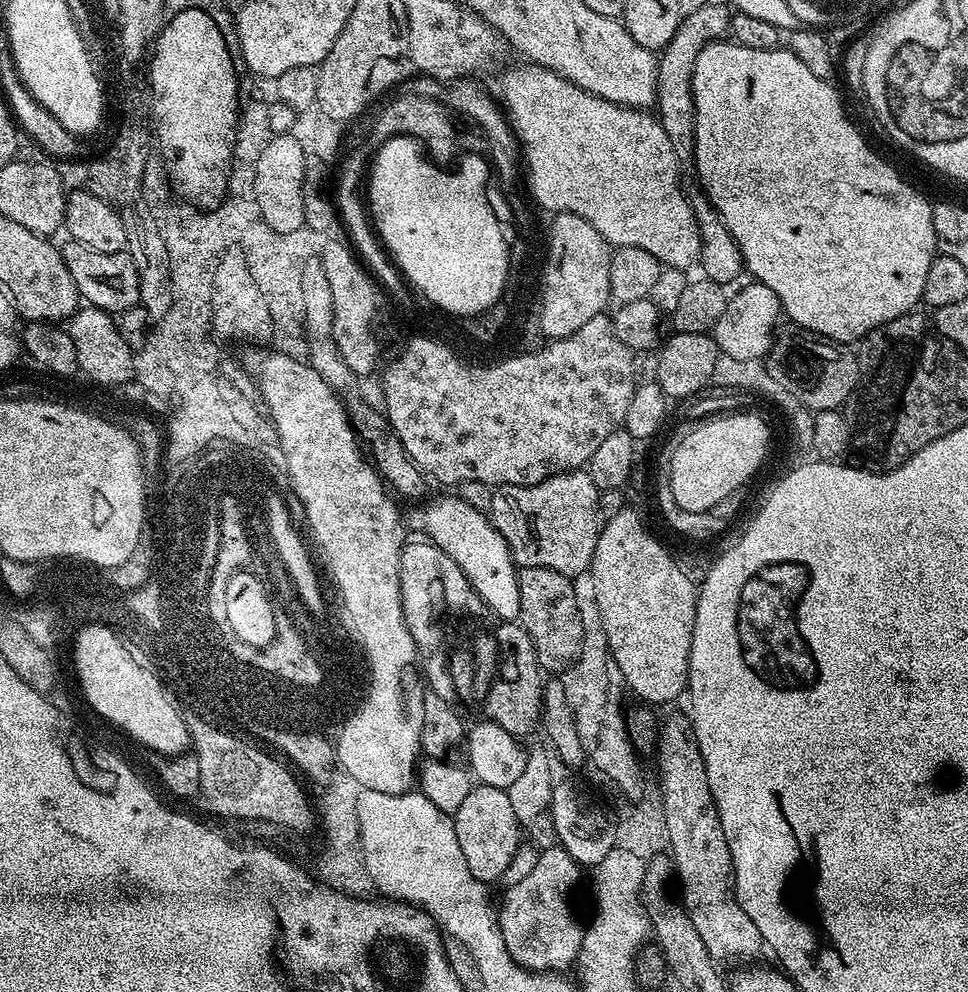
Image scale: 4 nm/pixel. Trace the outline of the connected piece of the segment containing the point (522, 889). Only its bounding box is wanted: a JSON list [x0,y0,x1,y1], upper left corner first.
[499,847,585,973]

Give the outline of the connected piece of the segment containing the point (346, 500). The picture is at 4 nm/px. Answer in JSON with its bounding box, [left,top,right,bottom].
[243,346,424,794]

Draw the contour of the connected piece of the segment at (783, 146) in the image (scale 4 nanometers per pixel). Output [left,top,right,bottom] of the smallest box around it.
[692,42,938,342]

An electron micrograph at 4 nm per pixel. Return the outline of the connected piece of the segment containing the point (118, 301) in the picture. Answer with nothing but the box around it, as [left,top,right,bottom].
[59,238,141,314]

